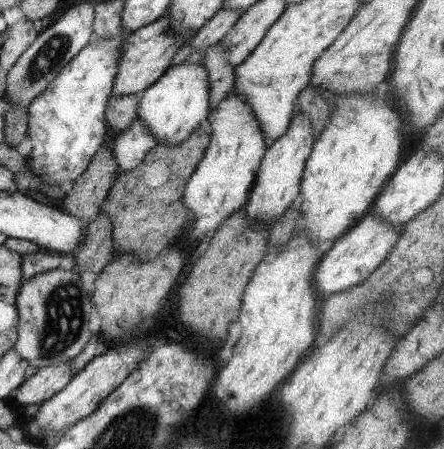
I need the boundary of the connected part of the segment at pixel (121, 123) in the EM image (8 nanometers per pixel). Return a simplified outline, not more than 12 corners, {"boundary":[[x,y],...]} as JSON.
{"boundary":[[111,95],[106,123],[124,131],[137,119],[139,95]]}

